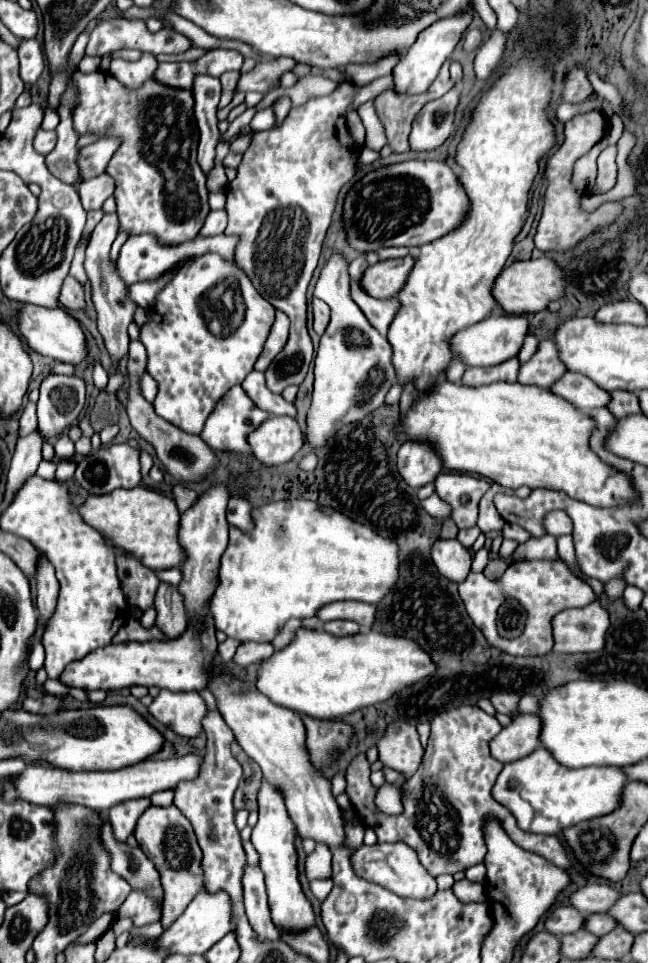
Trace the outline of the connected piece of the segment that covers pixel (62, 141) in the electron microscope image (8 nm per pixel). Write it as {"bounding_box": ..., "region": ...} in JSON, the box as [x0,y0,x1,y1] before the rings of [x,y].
{"bounding_box":[46,85,80,187],"region":[[[68,85],[66,93],[62,95],[60,107],[58,107],[58,115],[60,115],[60,123],[56,127],[58,133],[58,143],[54,147],[52,153],[46,155],[46,165],[50,169],[52,175],[56,175],[58,179],[62,179],[68,185],[78,187],[80,185],[80,175],[78,175],[78,135],[72,129],[72,107],[76,103],[76,91],[72,89],[72,85]]]}

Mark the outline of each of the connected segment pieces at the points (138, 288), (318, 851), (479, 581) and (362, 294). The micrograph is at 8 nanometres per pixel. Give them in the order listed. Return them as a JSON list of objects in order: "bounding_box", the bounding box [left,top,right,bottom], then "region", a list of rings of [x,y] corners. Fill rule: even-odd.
[{"bounding_box":[128,271,174,309],"region":[[[174,271],[168,273],[168,275],[164,275],[164,277],[158,279],[156,283],[134,283],[134,285],[130,285],[130,287],[128,287],[130,299],[132,299],[138,307],[144,307],[144,309],[152,307],[154,301],[156,301],[158,291],[164,289],[164,285],[168,283],[168,279],[172,279],[172,275],[174,275]]]},{"bounding_box":[304,843,332,881],"region":[[[322,843],[316,845],[316,849],[314,849],[314,851],[306,857],[306,861],[304,861],[306,879],[308,879],[308,881],[314,881],[314,879],[330,879],[330,875],[332,875],[330,861],[332,861],[330,849],[324,847]]]},{"bounding_box":[458,559,596,655],"region":[[[562,559],[554,561],[514,561],[510,565],[510,571],[506,571],[500,579],[490,581],[484,577],[484,573],[470,573],[466,581],[458,585],[460,599],[464,601],[466,613],[472,619],[472,623],[482,631],[482,635],[492,643],[494,647],[500,647],[500,651],[508,651],[510,655],[546,655],[554,647],[552,637],[552,617],[564,609],[574,607],[586,607],[592,601],[596,601],[596,593],[590,585],[574,577],[566,563]],[[518,589],[536,589],[530,593],[522,593]],[[546,589],[546,591],[544,591]],[[504,599],[518,599],[520,605],[524,605],[528,619],[526,629],[516,639],[502,639],[497,631],[498,607],[504,603]]]},{"bounding_box":[352,281,400,335],"region":[[[352,281],[352,299],[360,305],[360,309],[364,311],[370,325],[374,329],[378,329],[380,335],[386,335],[398,307],[400,307],[398,299],[386,299],[386,301],[374,299],[374,297],[366,295],[366,291],[362,291],[356,281]]]}]

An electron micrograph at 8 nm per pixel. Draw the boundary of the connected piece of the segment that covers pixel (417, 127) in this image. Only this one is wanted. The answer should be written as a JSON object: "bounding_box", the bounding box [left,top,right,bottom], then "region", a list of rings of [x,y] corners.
{"bounding_box":[410,87,460,151],"region":[[[454,87],[448,95],[426,103],[426,107],[414,119],[410,133],[412,151],[434,151],[450,137],[454,131],[454,113],[458,105],[460,91]]]}

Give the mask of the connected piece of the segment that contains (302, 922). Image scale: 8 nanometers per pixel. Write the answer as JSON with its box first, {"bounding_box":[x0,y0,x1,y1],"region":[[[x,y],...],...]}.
{"bounding_box":[252,781,314,931],"region":[[[262,781],[260,793],[258,793],[258,805],[260,805],[260,819],[258,825],[252,829],[252,845],[260,855],[260,869],[266,877],[266,893],[268,893],[268,905],[272,911],[272,921],[288,931],[300,931],[314,925],[314,911],[306,895],[302,893],[300,881],[298,881],[298,869],[296,869],[296,827],[292,819],[288,817],[286,805],[282,801],[282,795],[276,791],[276,787],[270,787],[268,781]]]}

